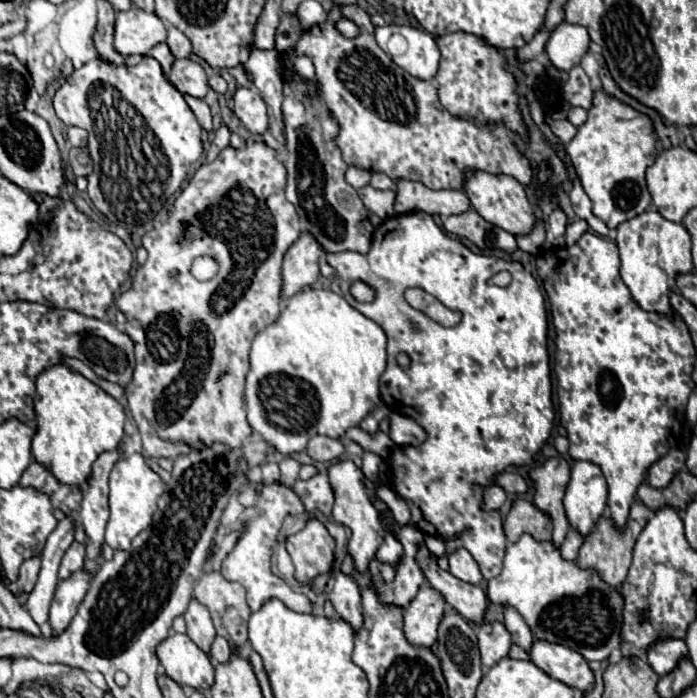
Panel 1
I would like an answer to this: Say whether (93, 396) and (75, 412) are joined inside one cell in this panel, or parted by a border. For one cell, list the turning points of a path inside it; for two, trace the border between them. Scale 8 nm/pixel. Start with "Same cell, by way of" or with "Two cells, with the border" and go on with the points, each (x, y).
Same cell, by way of (69, 399)

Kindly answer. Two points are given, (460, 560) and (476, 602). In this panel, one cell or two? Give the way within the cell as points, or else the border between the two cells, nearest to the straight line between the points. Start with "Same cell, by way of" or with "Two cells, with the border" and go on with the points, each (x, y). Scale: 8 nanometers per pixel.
Two cells, with the border (448, 570), (449, 573), (452, 573), (456, 578), (462, 579), (464, 582), (481, 586)

